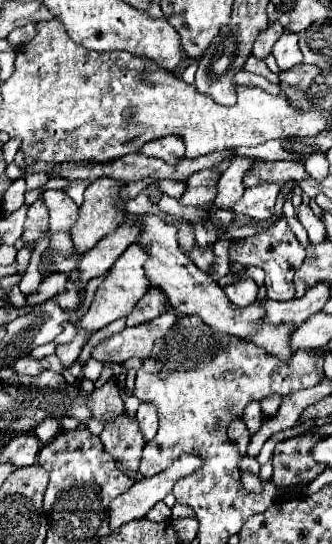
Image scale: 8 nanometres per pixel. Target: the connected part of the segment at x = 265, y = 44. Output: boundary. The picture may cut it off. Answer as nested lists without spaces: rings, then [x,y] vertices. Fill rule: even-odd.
[[[278,22],[270,24],[268,30],[264,30],[264,32],[258,36],[256,44],[254,44],[254,52],[252,52],[254,58],[258,58],[258,60],[266,60],[266,56],[270,56],[270,52],[272,52],[274,42],[276,42],[282,34],[284,34],[284,28],[282,28]]]

